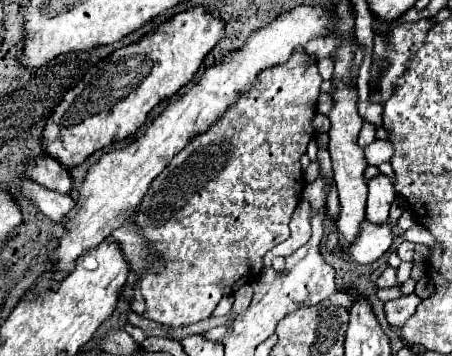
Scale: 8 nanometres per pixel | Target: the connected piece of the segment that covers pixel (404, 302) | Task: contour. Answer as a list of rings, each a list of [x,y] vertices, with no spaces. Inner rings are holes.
[[[408,294],[408,296],[400,296],[396,300],[388,300],[384,304],[388,322],[392,326],[404,326],[406,320],[416,312],[416,308],[418,308],[420,302],[422,302],[422,298],[416,296],[416,294]]]

